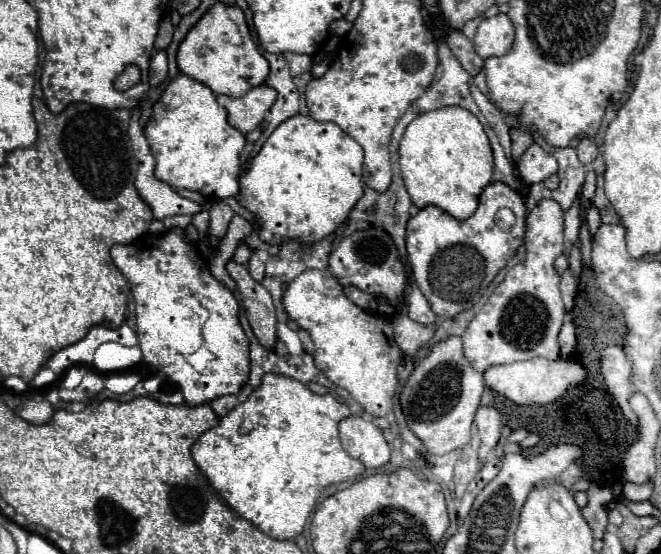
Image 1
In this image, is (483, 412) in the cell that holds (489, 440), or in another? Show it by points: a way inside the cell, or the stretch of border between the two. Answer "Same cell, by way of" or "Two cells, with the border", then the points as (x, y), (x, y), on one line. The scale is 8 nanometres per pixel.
Same cell, by way of (491, 431)

